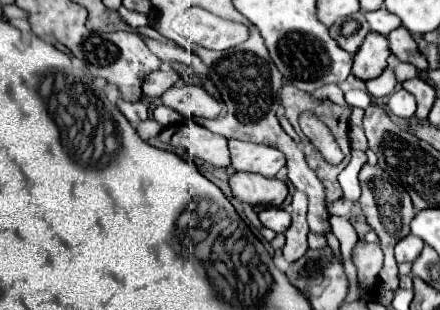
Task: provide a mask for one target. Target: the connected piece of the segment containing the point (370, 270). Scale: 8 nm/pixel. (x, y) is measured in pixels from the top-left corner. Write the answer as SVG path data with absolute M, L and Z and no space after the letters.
M359 240L355 244L355 248L353 248L351 260L357 266L359 282L368 286L374 286L384 261L384 254L380 245Z

